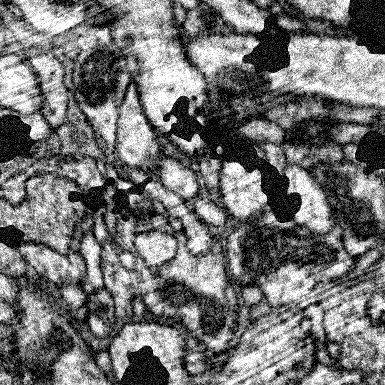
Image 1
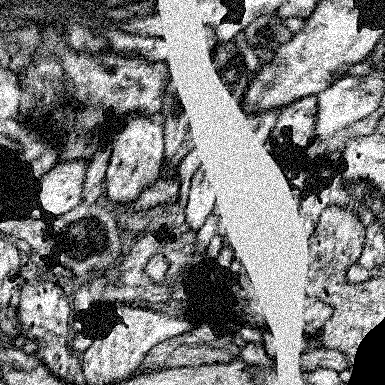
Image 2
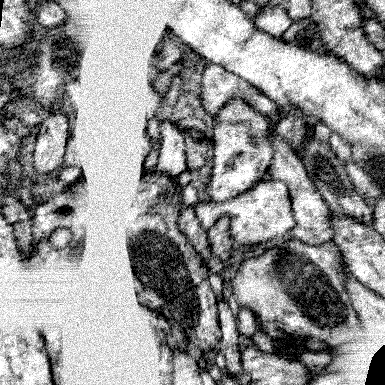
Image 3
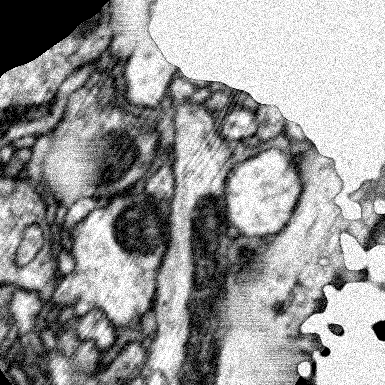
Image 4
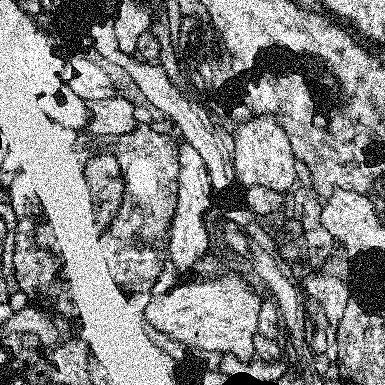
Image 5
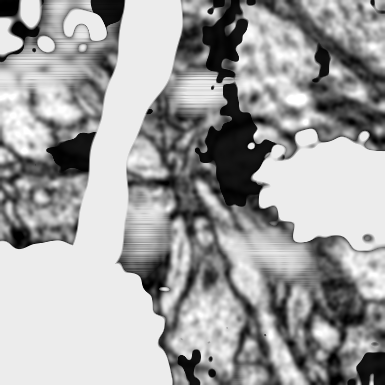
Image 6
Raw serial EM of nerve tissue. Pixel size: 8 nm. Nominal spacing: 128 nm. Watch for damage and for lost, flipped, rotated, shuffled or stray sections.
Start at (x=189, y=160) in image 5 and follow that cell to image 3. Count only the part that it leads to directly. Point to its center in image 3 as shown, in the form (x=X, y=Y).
(x=220, y=85)

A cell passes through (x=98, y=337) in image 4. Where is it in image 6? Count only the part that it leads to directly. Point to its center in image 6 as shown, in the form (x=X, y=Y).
(x=250, y=352)

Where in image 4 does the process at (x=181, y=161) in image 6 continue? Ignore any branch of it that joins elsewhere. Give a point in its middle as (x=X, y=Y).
(x=240, y=124)

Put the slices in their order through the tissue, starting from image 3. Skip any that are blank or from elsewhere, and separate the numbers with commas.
3, 1, 2, 5, 6, 4

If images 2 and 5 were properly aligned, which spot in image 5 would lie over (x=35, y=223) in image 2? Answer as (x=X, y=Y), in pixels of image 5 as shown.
(x=339, y=238)

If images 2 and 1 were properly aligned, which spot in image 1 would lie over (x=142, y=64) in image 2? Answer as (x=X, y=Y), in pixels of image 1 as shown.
(x=280, y=77)

